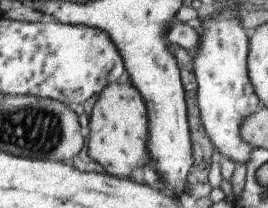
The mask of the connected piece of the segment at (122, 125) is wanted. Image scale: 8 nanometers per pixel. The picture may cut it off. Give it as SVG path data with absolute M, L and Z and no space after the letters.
M131 82L109 84L95 96L93 112L88 115L89 156L110 175L127 179L151 160L147 150L147 109L141 93Z

